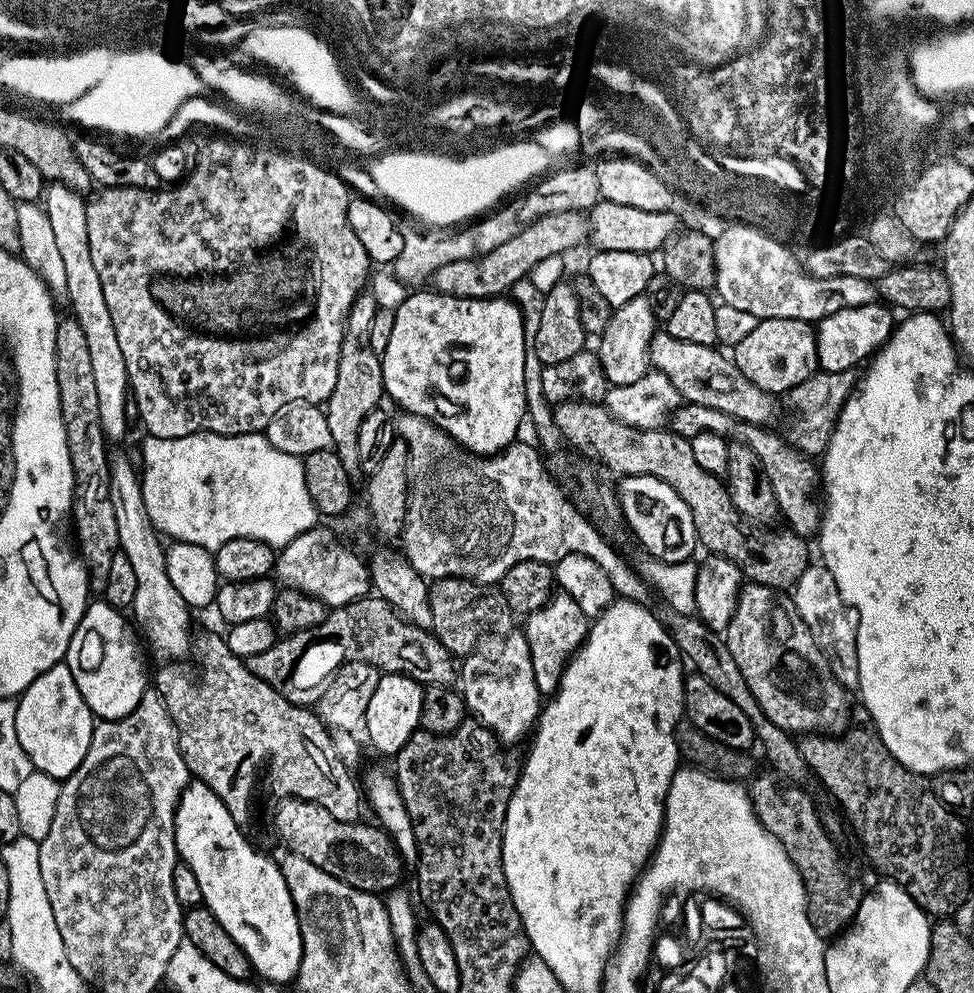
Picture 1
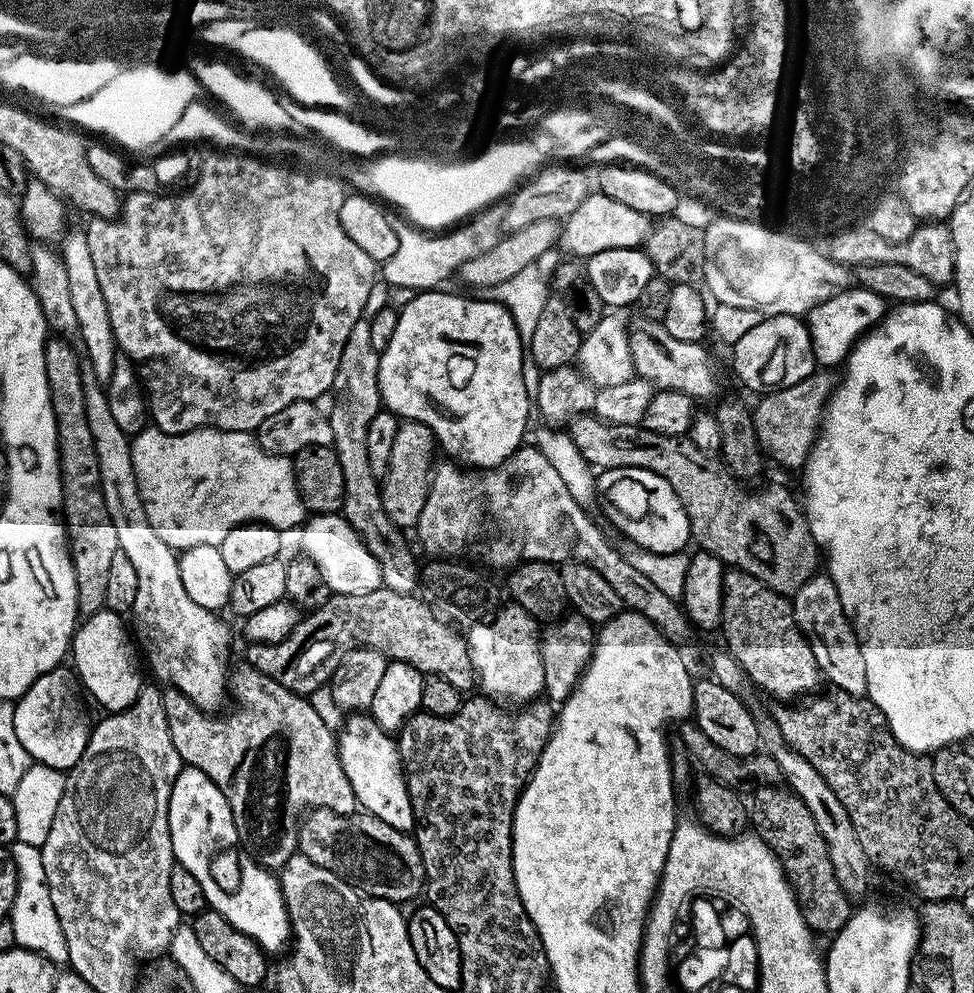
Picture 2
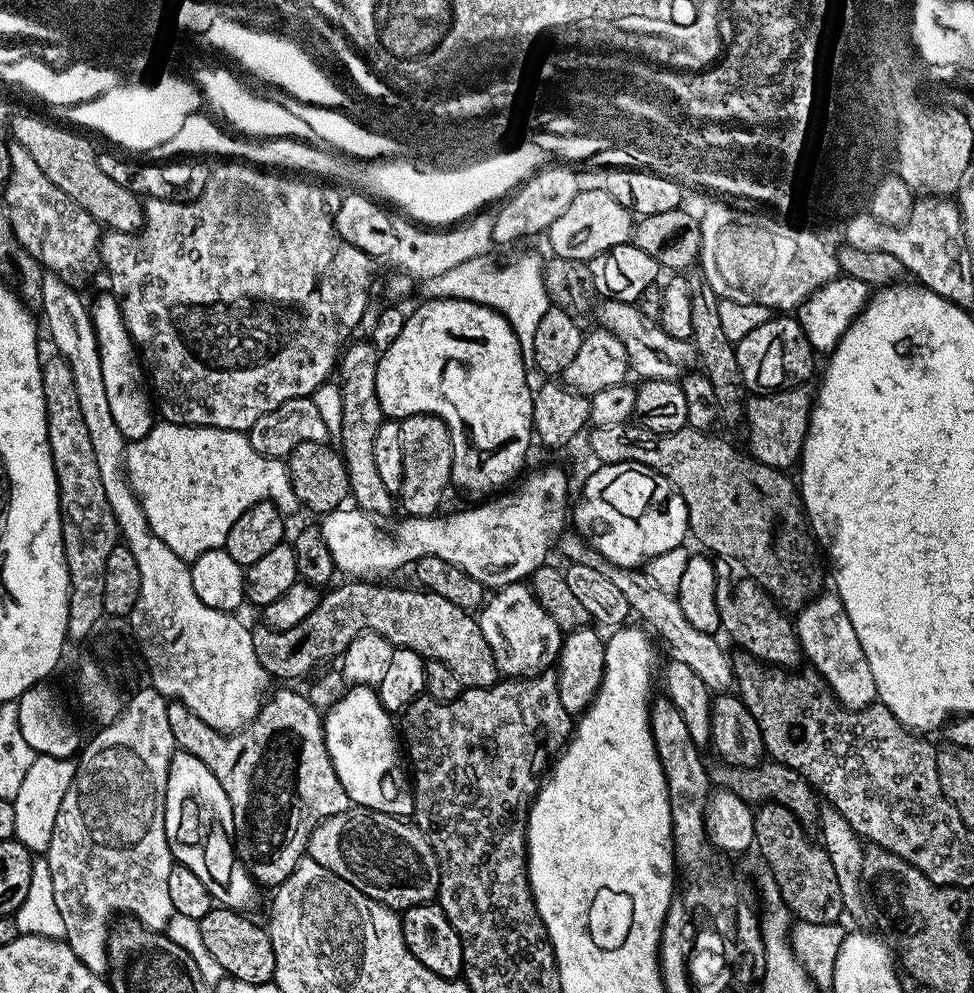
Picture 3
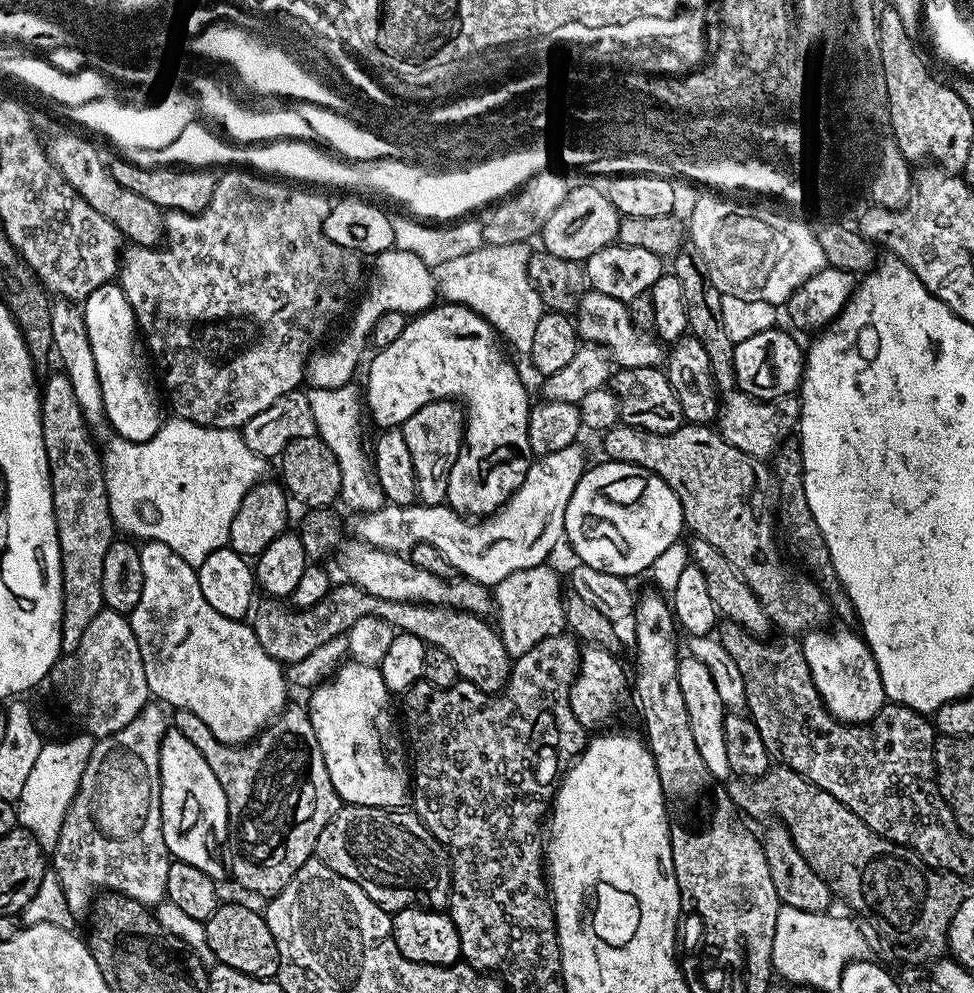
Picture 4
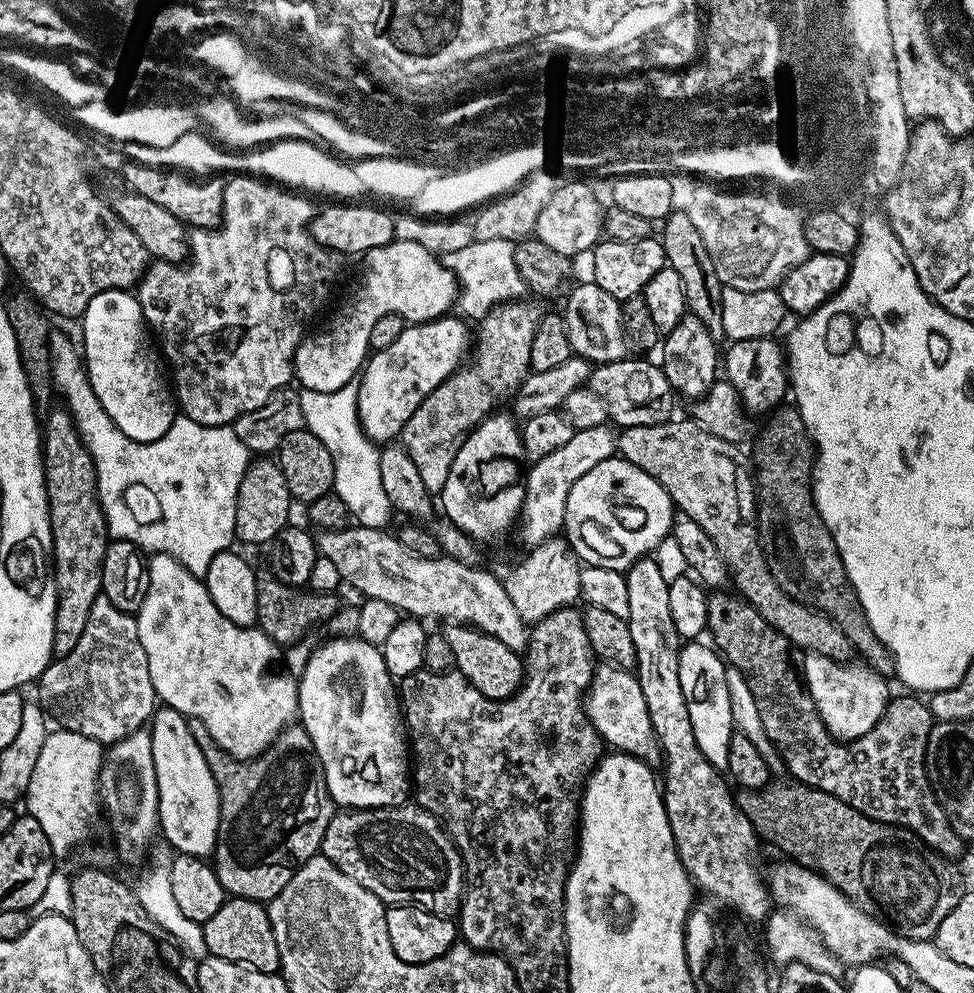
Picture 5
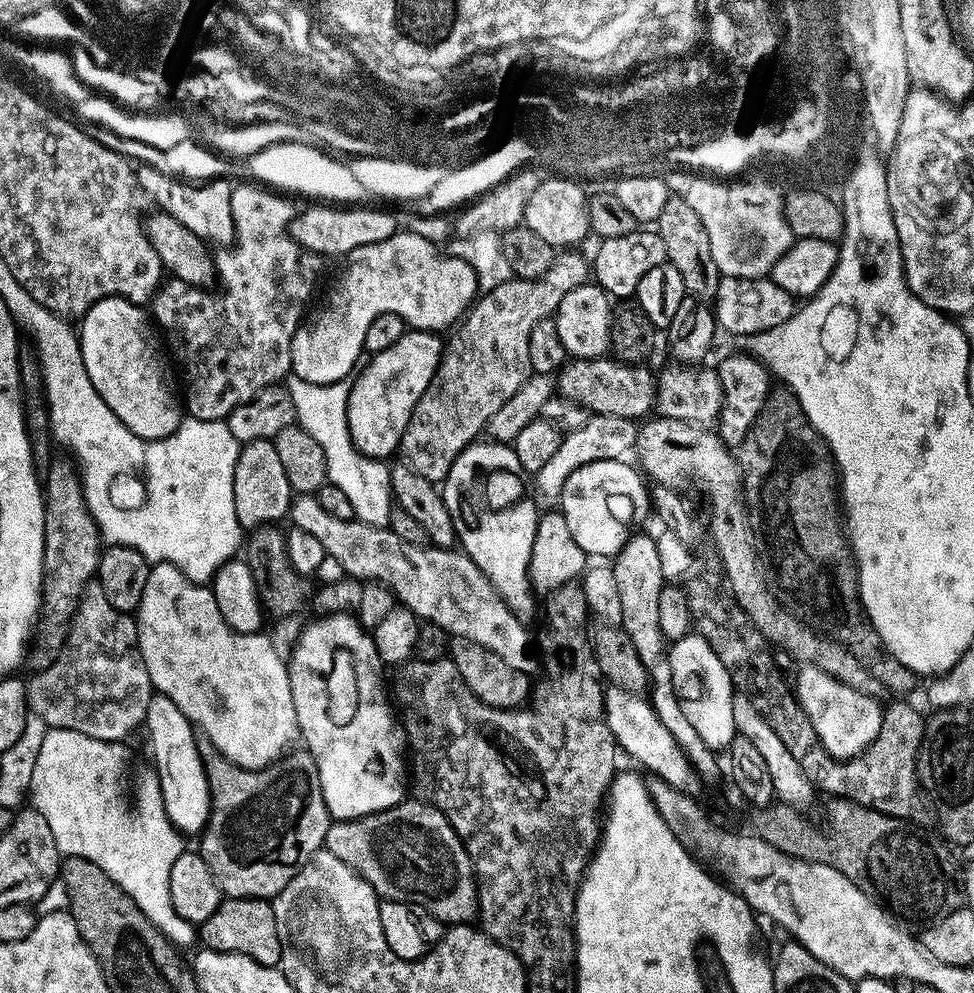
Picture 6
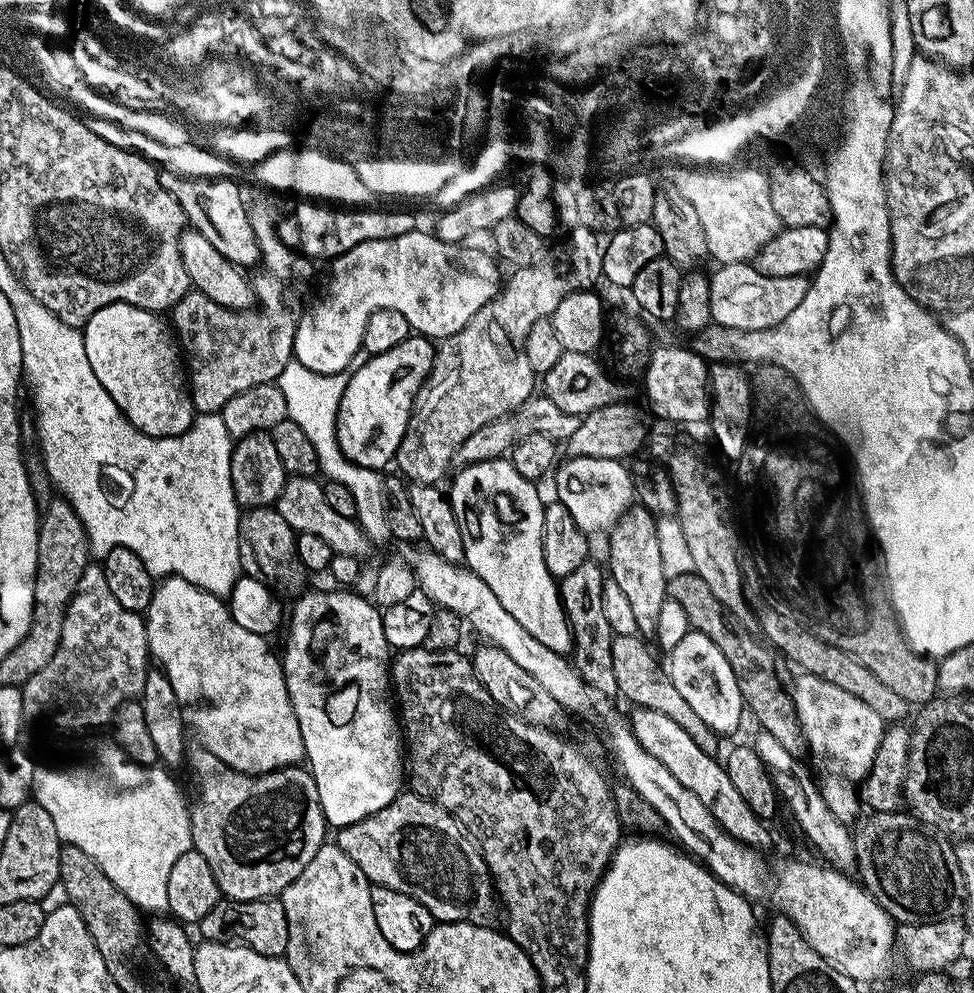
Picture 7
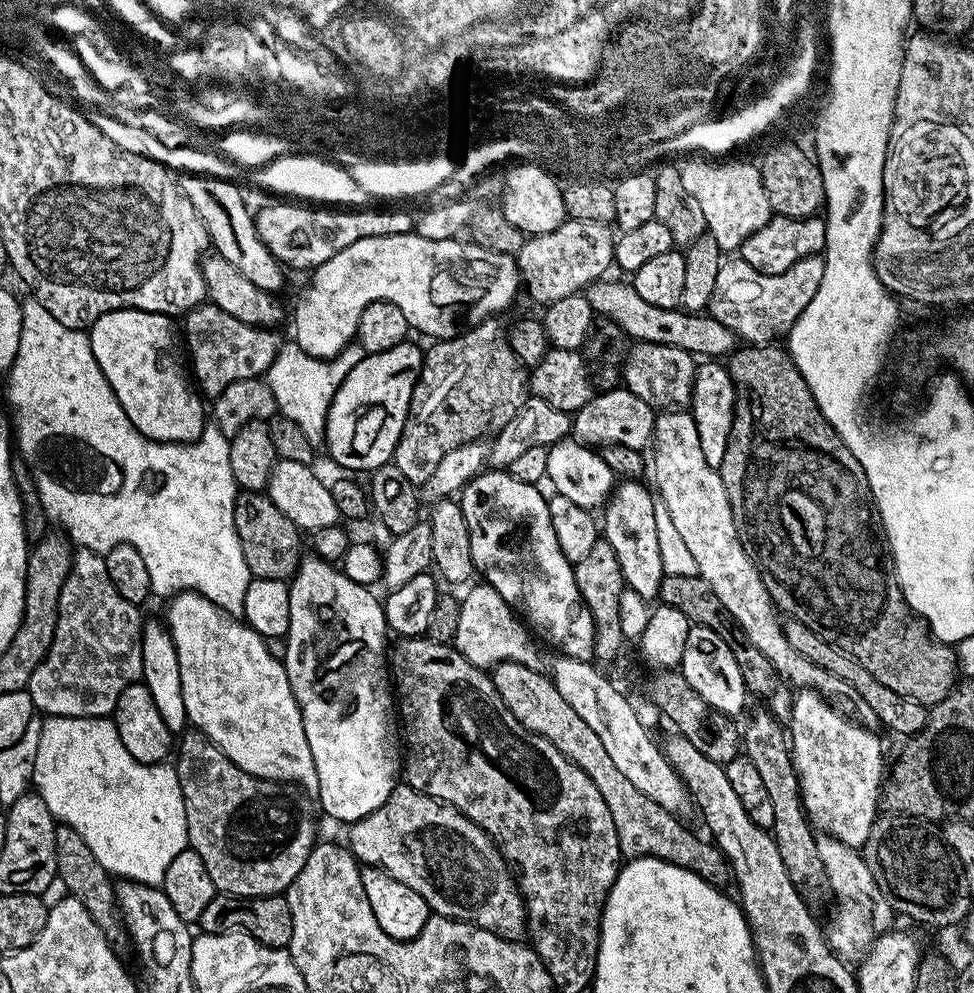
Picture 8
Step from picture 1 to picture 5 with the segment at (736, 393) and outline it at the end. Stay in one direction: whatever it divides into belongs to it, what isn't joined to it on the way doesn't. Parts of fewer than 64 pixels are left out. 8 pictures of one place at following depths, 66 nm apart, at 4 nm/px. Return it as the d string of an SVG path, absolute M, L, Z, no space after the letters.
M595 282L580 284L568 296L562 307L562 315L566 324L566 334L570 337L570 346L575 355L593 365L623 360L629 355L630 345L624 335L624 323L620 313L621 301L615 300L602 286Z

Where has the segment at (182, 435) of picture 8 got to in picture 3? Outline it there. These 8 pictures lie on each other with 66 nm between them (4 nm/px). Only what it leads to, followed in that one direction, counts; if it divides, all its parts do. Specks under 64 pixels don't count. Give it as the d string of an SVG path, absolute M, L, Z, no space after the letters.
M105 294L98 297L96 305L93 303L90 311L92 325L98 338L102 382L106 382L106 399L110 402L110 414L114 414L114 423L117 424L118 430L122 430L125 441L140 440L152 429L154 404L146 387L146 372L138 359L138 349L132 342L131 334L126 330L120 313L120 303L116 301L115 296Z

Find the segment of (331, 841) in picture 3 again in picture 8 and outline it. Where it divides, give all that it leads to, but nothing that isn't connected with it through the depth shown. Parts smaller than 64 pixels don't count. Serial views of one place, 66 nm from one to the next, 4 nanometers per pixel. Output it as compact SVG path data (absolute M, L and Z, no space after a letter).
M398 786L385 804L360 820L351 821L349 828L352 829L348 832L346 844L357 861L370 868L386 870L390 878L398 878L398 882L410 886L414 894L422 894L435 915L467 920L477 928L490 930L503 940L520 942L525 939L528 912L524 909L524 895L516 883L513 869L492 838L453 804L435 800L410 786Z

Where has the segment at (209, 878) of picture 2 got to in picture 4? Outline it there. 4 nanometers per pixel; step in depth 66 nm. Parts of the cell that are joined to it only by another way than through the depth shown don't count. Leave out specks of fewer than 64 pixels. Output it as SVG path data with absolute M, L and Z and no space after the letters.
M175 726L169 727L160 743L160 805L162 806L162 838L168 847L169 857L190 862L190 866L198 866L202 874L211 880L223 881L226 876L226 856L222 849L228 839L228 807L226 794L222 790L222 782L214 778L214 770L202 758L198 746L186 738Z

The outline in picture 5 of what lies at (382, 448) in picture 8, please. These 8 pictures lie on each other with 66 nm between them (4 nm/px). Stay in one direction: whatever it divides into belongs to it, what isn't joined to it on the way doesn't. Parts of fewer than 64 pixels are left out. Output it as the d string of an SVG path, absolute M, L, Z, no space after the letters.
M456 314L439 316L436 320L427 320L425 324L409 323L402 330L401 336L392 345L386 346L386 350L369 355L359 373L361 386L357 398L357 417L360 419L361 430L369 440L380 446L395 441L403 433L404 423L410 414L414 414L416 407L465 363L470 352L470 328L468 332L463 323L468 325Z

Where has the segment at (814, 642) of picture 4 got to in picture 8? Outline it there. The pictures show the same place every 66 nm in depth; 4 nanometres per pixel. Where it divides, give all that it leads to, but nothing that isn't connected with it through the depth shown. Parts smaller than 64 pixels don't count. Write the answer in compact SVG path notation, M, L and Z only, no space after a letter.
M800 690L795 693L792 701L792 718L790 721L790 747L792 764L800 780L800 790L806 801L807 811L823 831L841 840L846 846L863 849L873 824L878 819L880 789L886 776L884 752L880 749L880 740L871 727L844 715L833 707L819 692Z

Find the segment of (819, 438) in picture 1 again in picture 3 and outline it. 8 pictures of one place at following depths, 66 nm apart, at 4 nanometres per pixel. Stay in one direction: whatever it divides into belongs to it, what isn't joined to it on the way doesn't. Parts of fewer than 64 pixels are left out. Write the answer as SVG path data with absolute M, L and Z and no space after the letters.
M797 386L795 388L782 388L778 392L765 392L763 394L752 394L747 397L744 405L744 420L746 425L748 424L748 448L747 451L750 453L752 459L757 460L760 464L765 464L771 468L779 468L781 470L792 470L799 465L800 453L804 451L804 439L808 433L808 420L812 417L812 405L814 403L814 396L811 391L807 392L807 387Z

